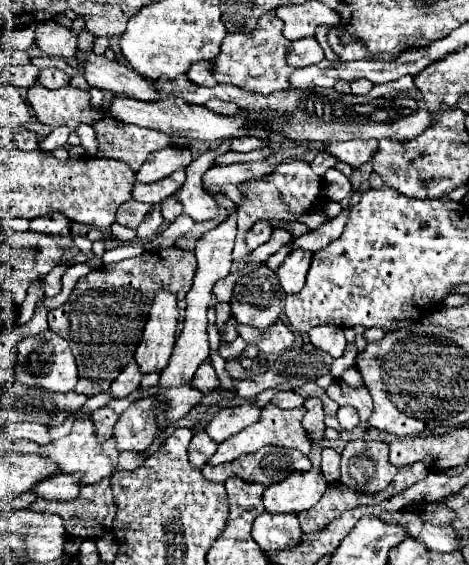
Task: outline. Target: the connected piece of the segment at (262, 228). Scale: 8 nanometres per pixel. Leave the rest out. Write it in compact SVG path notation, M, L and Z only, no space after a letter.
M266 220L256 222L256 224L246 232L246 246L248 246L248 250L256 250L260 244L268 242L268 240L270 240L270 234L272 234L272 226L270 226Z

